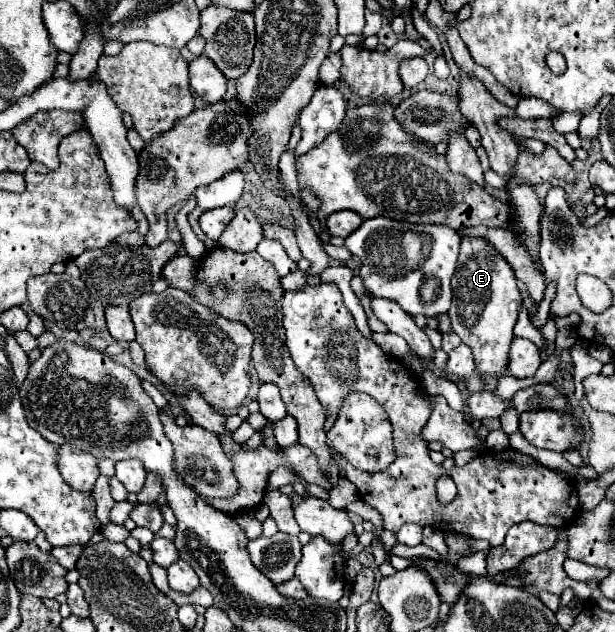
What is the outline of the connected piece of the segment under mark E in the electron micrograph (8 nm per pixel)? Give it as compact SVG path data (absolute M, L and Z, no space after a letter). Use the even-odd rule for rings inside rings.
M463 239L457 271L451 277L453 303L449 309L453 333L471 347L479 377L497 377L509 363L513 327L521 309L521 293L507 261L483 239Z

